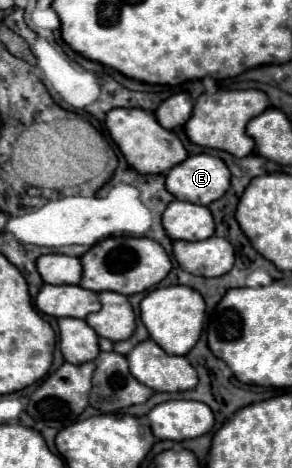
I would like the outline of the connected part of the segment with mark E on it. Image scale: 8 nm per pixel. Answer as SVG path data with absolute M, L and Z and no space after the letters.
M210 154L188 156L166 174L166 190L178 200L208 206L222 198L230 186L230 170Z

